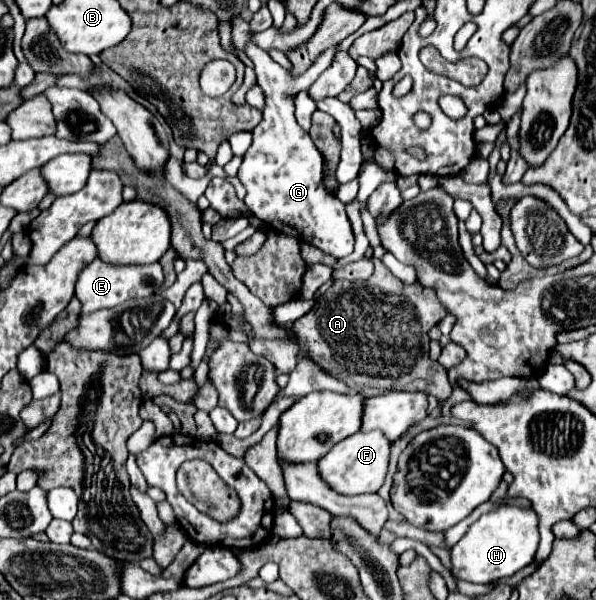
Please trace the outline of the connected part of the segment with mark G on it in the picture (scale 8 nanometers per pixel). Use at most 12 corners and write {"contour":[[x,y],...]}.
{"contour":[[253,40],[263,120],[237,178],[269,226],[343,258],[355,244],[323,156],[295,122],[293,78]]}

